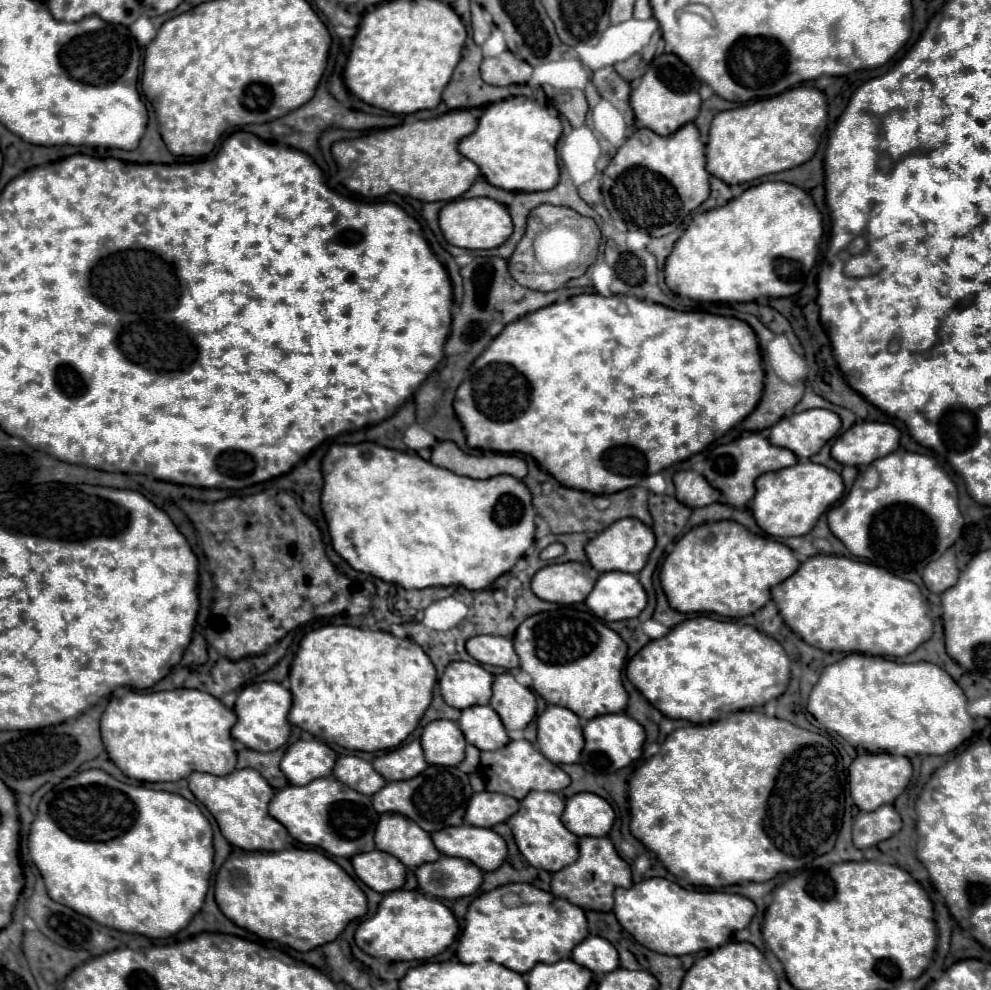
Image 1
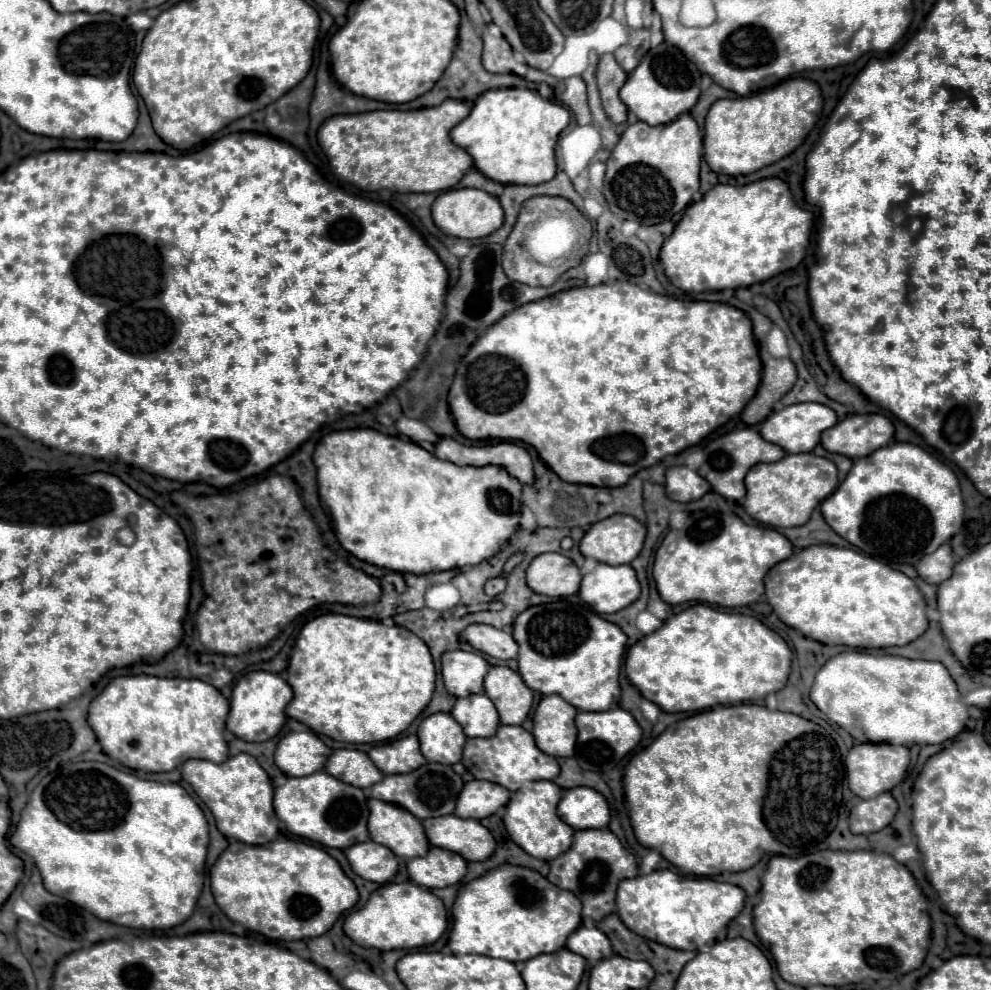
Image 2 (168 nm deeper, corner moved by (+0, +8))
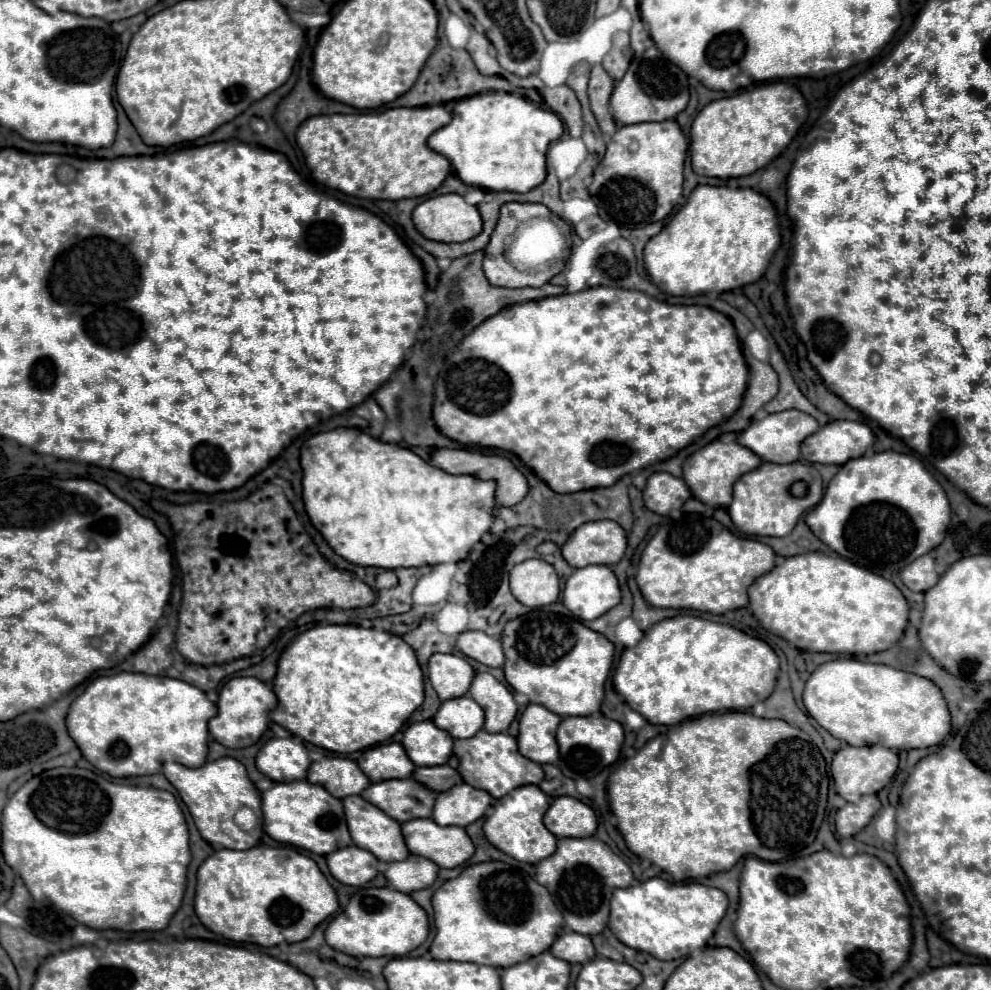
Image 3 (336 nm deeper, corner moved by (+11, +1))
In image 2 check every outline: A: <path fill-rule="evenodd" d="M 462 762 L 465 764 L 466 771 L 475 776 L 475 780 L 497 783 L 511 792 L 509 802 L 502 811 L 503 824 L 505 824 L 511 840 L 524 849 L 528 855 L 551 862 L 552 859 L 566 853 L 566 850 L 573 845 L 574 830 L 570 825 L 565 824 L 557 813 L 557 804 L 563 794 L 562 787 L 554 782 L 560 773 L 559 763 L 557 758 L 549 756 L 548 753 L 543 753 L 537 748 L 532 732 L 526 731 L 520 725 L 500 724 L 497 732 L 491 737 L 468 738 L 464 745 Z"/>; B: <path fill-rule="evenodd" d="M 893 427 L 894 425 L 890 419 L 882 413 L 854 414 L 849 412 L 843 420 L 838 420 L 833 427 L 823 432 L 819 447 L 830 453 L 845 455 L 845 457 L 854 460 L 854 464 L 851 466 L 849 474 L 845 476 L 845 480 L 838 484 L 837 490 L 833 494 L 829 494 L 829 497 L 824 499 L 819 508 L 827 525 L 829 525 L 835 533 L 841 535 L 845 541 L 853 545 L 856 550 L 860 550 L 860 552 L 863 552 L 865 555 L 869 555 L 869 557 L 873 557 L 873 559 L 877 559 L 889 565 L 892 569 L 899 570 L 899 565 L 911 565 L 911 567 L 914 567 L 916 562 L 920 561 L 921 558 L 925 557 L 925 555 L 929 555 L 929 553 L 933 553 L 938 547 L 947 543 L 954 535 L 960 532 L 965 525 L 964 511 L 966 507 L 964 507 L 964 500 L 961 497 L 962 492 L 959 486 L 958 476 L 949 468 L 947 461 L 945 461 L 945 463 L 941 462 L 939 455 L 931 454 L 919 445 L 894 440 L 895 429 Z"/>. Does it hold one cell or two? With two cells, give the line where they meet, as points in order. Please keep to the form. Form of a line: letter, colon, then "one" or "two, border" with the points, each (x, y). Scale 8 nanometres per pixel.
A: two, border (553, 781), (547, 779), (527, 781), (511, 793)
B: two, border (893, 440), (874, 449), (866, 456), (854, 460)

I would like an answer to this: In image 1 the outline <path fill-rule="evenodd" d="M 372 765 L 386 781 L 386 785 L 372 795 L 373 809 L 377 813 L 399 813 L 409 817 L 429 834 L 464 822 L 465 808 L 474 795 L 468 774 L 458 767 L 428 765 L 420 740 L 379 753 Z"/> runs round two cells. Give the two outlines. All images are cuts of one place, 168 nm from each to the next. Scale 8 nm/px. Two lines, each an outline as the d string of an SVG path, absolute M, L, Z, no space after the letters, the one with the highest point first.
M420 740L379 753L372 765L386 782L413 779L428 767Z
M428 765L424 773L413 779L386 782L381 790L372 795L372 804L377 813L399 813L415 821L430 834L443 828L461 825L472 795L474 792L468 774L462 773L458 767Z

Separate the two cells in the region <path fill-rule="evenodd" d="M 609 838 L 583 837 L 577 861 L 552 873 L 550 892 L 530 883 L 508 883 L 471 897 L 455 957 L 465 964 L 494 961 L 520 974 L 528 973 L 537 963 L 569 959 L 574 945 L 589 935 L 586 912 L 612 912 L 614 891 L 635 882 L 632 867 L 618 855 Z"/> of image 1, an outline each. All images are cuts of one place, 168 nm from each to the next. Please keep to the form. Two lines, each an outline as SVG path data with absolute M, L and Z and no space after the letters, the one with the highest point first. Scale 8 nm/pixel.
M583 837L578 845L578 859L572 865L552 873L550 892L555 897L566 899L585 912L612 912L614 891L633 886L635 879L629 863L618 855L610 837Z
M530 883L500 885L496 889L477 893L468 902L470 901L471 905L467 907L467 915L465 915L465 920L462 919L463 927L461 927L457 938L458 945L455 957L461 963L494 961L498 965L507 967L507 969L526 974L537 963L553 964L563 959L569 959L574 945L584 941L589 935L586 912L581 907L577 907L561 897L555 897L551 892L533 887Z

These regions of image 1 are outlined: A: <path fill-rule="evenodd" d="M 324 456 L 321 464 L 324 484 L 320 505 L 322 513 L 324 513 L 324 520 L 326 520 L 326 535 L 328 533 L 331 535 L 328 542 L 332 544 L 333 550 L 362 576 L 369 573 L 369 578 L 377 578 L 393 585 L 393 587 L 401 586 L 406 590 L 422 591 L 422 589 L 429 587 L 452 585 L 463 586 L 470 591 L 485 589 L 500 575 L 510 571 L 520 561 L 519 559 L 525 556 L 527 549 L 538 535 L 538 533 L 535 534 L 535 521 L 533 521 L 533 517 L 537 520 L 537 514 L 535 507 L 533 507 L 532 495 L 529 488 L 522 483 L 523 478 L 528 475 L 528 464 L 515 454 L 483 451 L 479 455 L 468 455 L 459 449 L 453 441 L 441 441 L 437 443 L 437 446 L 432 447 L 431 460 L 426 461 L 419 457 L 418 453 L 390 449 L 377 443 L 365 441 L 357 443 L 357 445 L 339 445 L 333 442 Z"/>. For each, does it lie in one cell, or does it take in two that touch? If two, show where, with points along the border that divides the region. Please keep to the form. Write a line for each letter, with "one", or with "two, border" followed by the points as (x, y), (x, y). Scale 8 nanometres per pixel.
A: two, border (429, 462), (473, 478), (484, 479), (497, 474), (510, 474), (521, 480)

